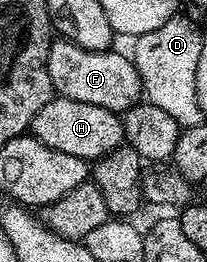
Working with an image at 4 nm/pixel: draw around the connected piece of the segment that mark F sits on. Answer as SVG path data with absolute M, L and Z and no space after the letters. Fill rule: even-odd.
M53 37L48 53L48 71L52 81L52 89L59 97L70 100L82 100L82 104L98 104L98 108L123 112L141 101L144 94L144 86L140 81L138 68L132 62L131 57L126 53L119 54L119 49L111 50L87 50L80 48L66 38Z

